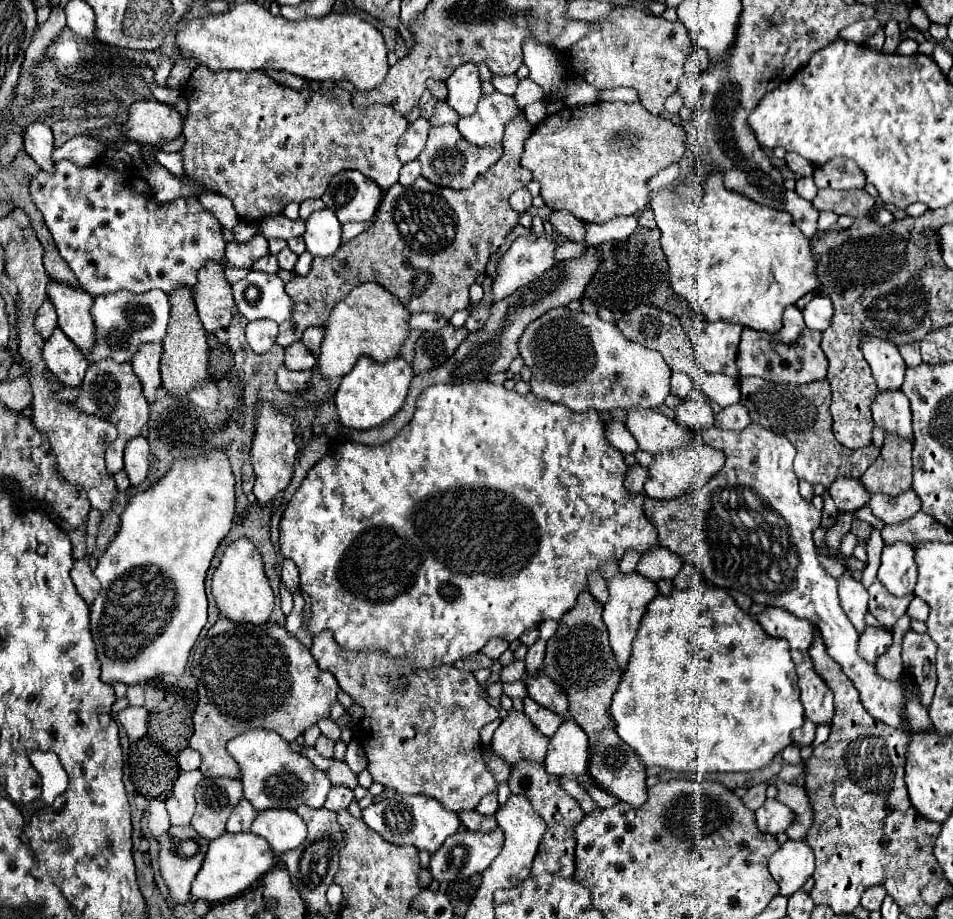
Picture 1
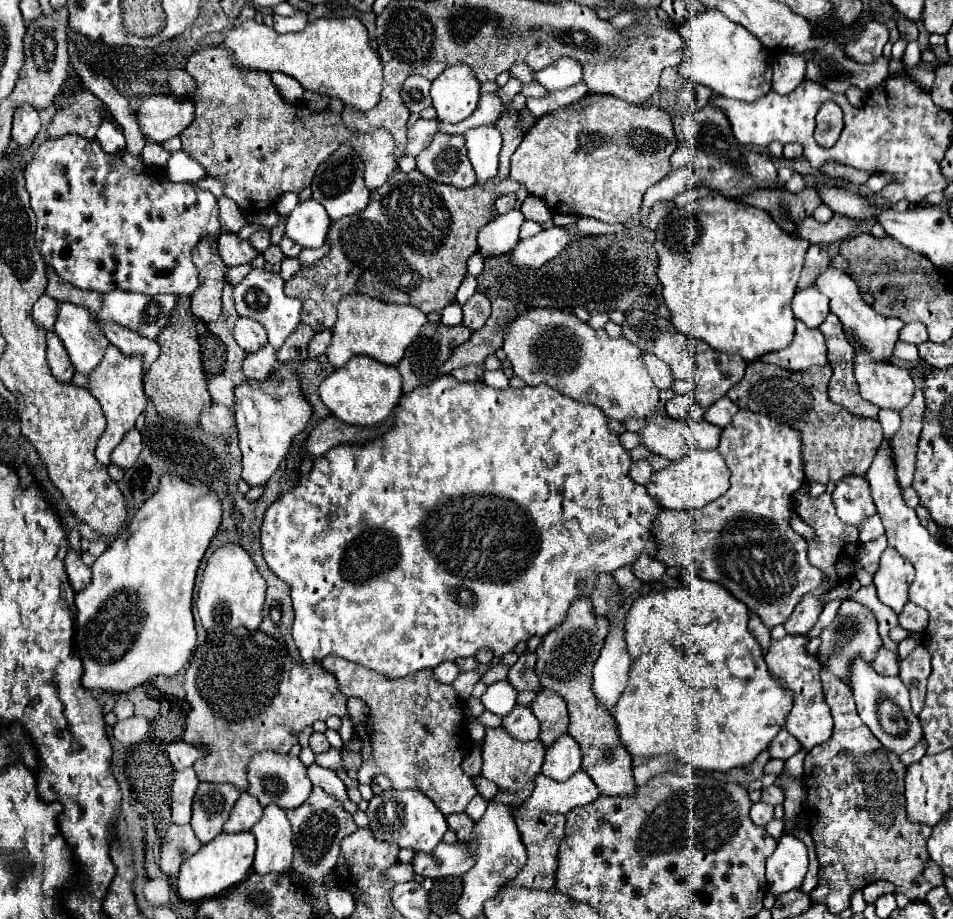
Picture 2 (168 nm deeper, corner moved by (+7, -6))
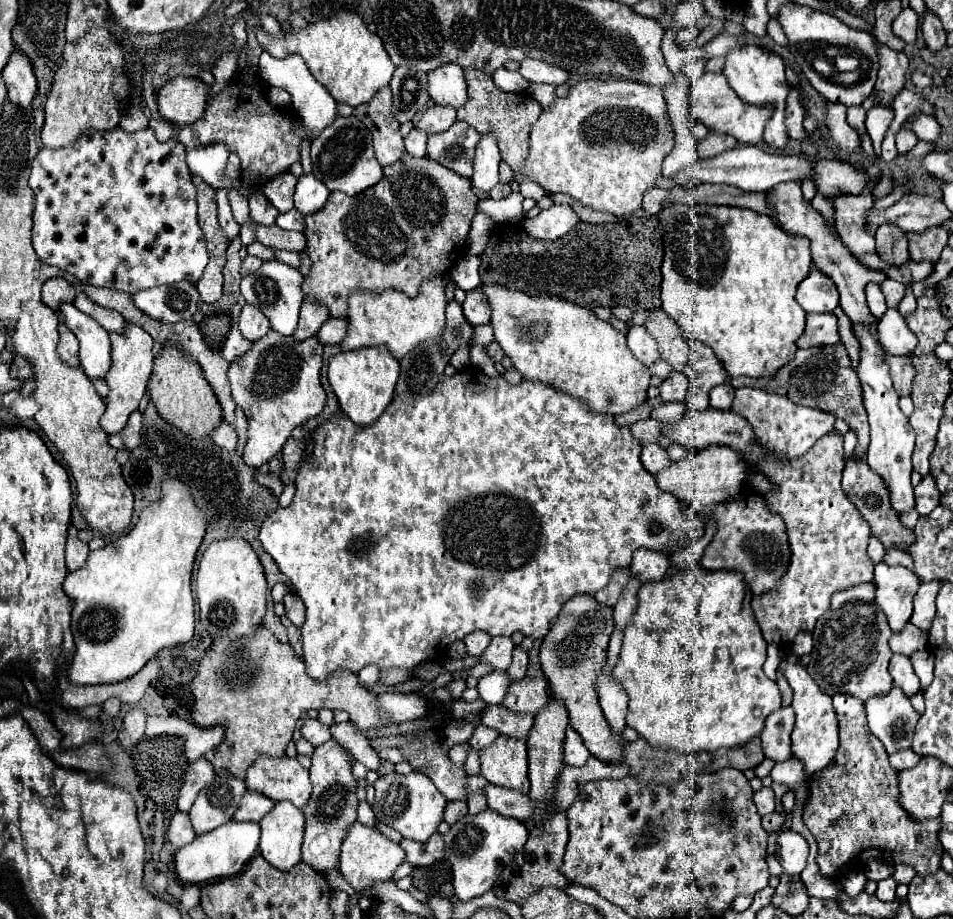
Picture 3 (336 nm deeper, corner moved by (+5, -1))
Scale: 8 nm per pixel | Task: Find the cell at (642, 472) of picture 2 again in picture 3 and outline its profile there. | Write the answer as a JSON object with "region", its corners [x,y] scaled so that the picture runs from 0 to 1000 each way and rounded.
{"region":[[[680,483],[674,487],[674,505],[682,516],[690,516],[693,511],[697,511],[699,507],[703,507],[703,496],[699,492],[699,487],[695,487],[693,483]]]}

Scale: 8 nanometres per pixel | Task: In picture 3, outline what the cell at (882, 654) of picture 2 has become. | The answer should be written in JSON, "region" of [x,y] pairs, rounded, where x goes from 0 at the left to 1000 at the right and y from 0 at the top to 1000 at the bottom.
{"region":[[[938,712],[936,718],[934,718],[934,725],[932,725],[932,731],[934,731],[934,736],[938,738],[938,746],[946,749],[946,753],[949,753],[953,760],[957,760],[959,755],[963,755],[963,753],[967,751],[967,749],[965,749],[965,740],[963,740],[963,736],[959,733],[955,714]]]}

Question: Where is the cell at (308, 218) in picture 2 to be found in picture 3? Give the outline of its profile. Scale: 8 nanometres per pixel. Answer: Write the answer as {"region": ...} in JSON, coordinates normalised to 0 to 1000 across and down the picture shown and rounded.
{"region":[[[317,189],[311,200],[308,224],[313,229],[317,229],[317,233],[321,235],[321,233],[338,226],[342,222],[344,211],[346,211],[344,205],[334,194],[329,194],[329,189]]]}

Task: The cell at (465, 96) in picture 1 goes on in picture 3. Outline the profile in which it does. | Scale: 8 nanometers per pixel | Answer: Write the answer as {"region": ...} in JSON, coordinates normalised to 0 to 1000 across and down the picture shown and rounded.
{"region":[[[468,70],[449,78],[449,104],[458,113],[472,113],[483,118],[489,111],[487,76],[481,70]]]}

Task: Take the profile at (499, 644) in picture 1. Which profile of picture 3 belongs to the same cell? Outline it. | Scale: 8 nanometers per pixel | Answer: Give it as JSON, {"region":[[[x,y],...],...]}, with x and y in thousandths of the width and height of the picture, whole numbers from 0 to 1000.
{"region":[[[497,686],[497,688],[489,690],[489,694],[487,694],[487,701],[489,701],[489,707],[491,707],[491,712],[495,712],[495,714],[504,714],[504,712],[508,709],[508,705],[514,701],[514,694],[510,692],[510,688]]]}

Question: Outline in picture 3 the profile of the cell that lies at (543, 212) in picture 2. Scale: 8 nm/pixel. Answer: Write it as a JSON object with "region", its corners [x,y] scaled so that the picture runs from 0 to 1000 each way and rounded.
{"region":[[[489,74],[487,76],[487,85],[491,89],[491,109],[489,109],[487,115],[481,118],[481,131],[491,133],[504,146],[518,146],[520,152],[523,152],[523,161],[525,161],[527,174],[539,185],[541,198],[546,200],[546,211],[550,215],[567,218],[569,213],[573,213],[569,202],[565,198],[560,198],[558,194],[550,194],[546,189],[546,185],[548,185],[548,181],[552,176],[552,170],[554,170],[554,148],[556,148],[556,141],[558,141],[560,133],[569,124],[567,113],[556,104],[556,100],[529,100],[529,98],[525,98],[518,91],[516,81],[510,81],[506,76]]]}

